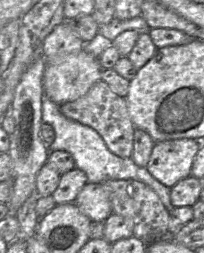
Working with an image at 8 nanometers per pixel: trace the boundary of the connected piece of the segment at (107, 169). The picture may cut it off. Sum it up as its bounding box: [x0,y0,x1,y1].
[42,90,173,212]

